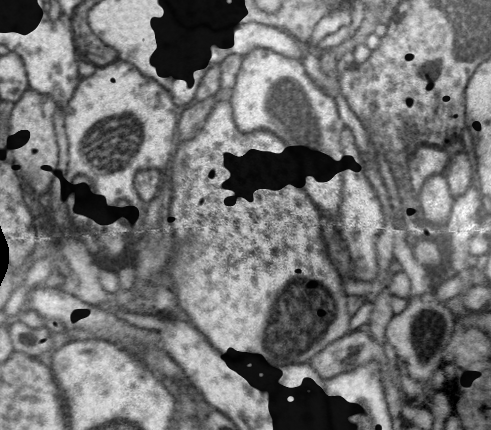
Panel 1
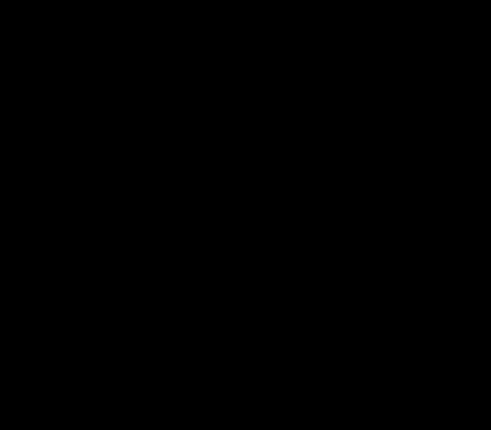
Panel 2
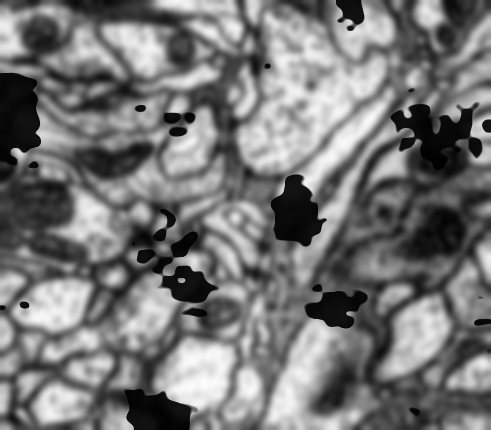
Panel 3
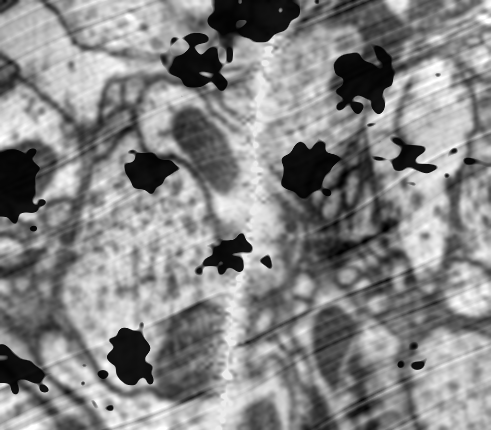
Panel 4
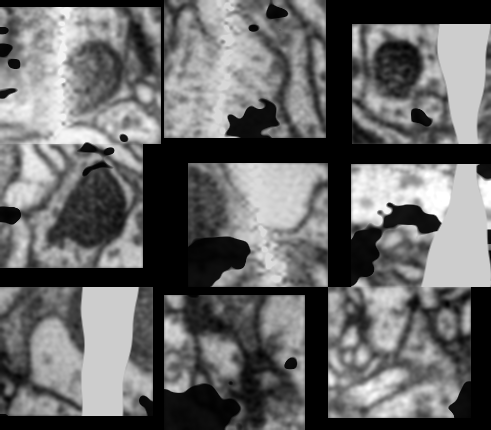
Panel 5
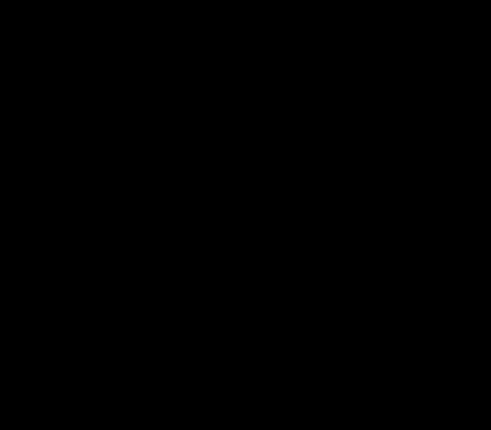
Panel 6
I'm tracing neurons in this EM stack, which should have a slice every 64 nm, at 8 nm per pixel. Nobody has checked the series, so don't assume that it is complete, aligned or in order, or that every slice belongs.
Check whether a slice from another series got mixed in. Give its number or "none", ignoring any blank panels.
3

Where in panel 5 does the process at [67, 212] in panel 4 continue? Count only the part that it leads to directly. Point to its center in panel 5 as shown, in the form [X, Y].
[430, 106]

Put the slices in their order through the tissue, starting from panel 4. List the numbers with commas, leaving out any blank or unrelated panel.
4, 1, 5

